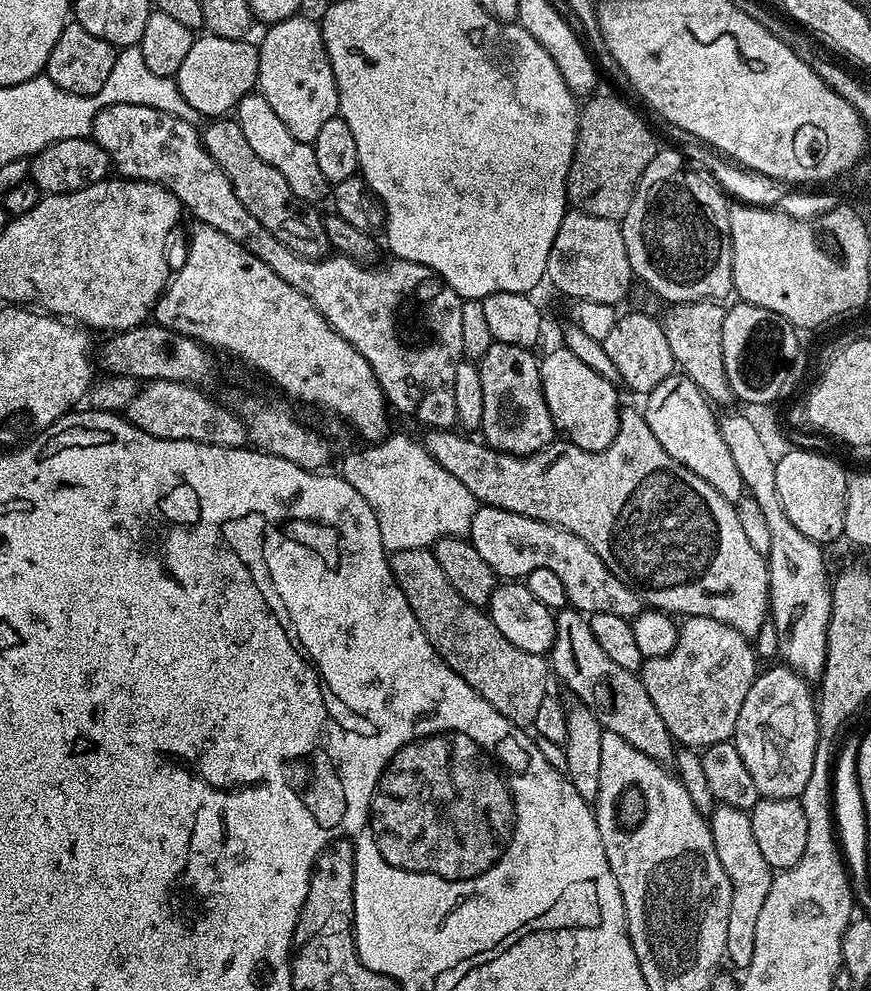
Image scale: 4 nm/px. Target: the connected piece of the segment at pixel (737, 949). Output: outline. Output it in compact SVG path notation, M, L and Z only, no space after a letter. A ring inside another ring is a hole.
M717 803L710 817L710 827L714 846L718 850L718 862L726 870L730 878L730 919L726 921L727 963L732 963L739 970L750 966L750 958L754 958L754 933L758 926L758 917L762 906L766 903L766 894L770 894L770 886L774 870L762 858L762 850L758 842L754 842L754 826L750 826L748 812L738 810L729 804Z

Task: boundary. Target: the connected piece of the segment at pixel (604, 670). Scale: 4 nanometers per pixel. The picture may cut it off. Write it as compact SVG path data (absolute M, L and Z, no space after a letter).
M569 606L555 613L556 629L554 630L554 646L550 653L550 668L560 675L560 680L572 692L579 703L596 715L605 732L618 734L634 750L646 754L654 762L668 766L675 761L678 747L670 730L666 730L666 722L654 710L654 702L650 702L650 694L646 694L646 686L642 686L639 675L630 670L622 670L618 662L613 662L602 651L594 638L594 630L588 625L589 617Z

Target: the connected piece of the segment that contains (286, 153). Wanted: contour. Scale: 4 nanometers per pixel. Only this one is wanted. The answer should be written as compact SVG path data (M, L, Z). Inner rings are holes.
M253 90L244 96L234 108L234 119L238 126L242 126L242 134L246 134L246 142L254 149L254 154L262 158L262 162L274 166L282 178L286 178L290 190L294 190L297 200L305 202L317 202L329 195L330 182L322 174L318 166L318 158L314 158L314 150L311 144L302 142L286 130L282 118L274 114L274 109L270 107L270 102L261 96L259 91Z

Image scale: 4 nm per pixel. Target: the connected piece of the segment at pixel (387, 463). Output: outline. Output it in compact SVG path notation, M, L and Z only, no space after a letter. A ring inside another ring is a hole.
M394 432L381 442L364 448L366 449L350 453L343 460L340 475L370 503L378 521L385 551L394 553L398 550L428 548L444 537L467 537L471 533L478 501L454 474L447 473L435 462L433 456L425 450L423 443L406 434Z

